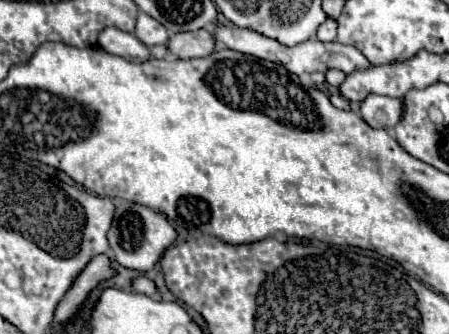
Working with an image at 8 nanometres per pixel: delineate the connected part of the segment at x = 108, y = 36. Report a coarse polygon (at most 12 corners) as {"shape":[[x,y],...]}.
{"shape":[[117,27],[99,33],[99,47],[127,61],[147,61],[147,45]]}

